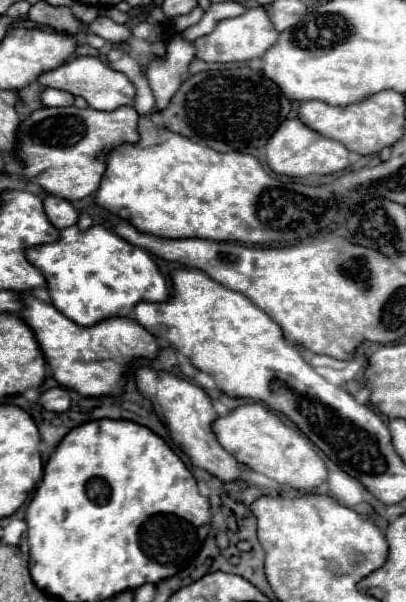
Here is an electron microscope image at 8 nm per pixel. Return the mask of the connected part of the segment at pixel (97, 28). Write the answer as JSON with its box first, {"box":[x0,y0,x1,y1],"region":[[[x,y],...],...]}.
{"box":[90,17,132,43],"region":[[[98,17],[90,23],[90,31],[100,35],[102,39],[106,39],[108,43],[124,43],[132,37],[132,29],[128,25],[120,25],[116,21],[112,21],[110,17]]]}

